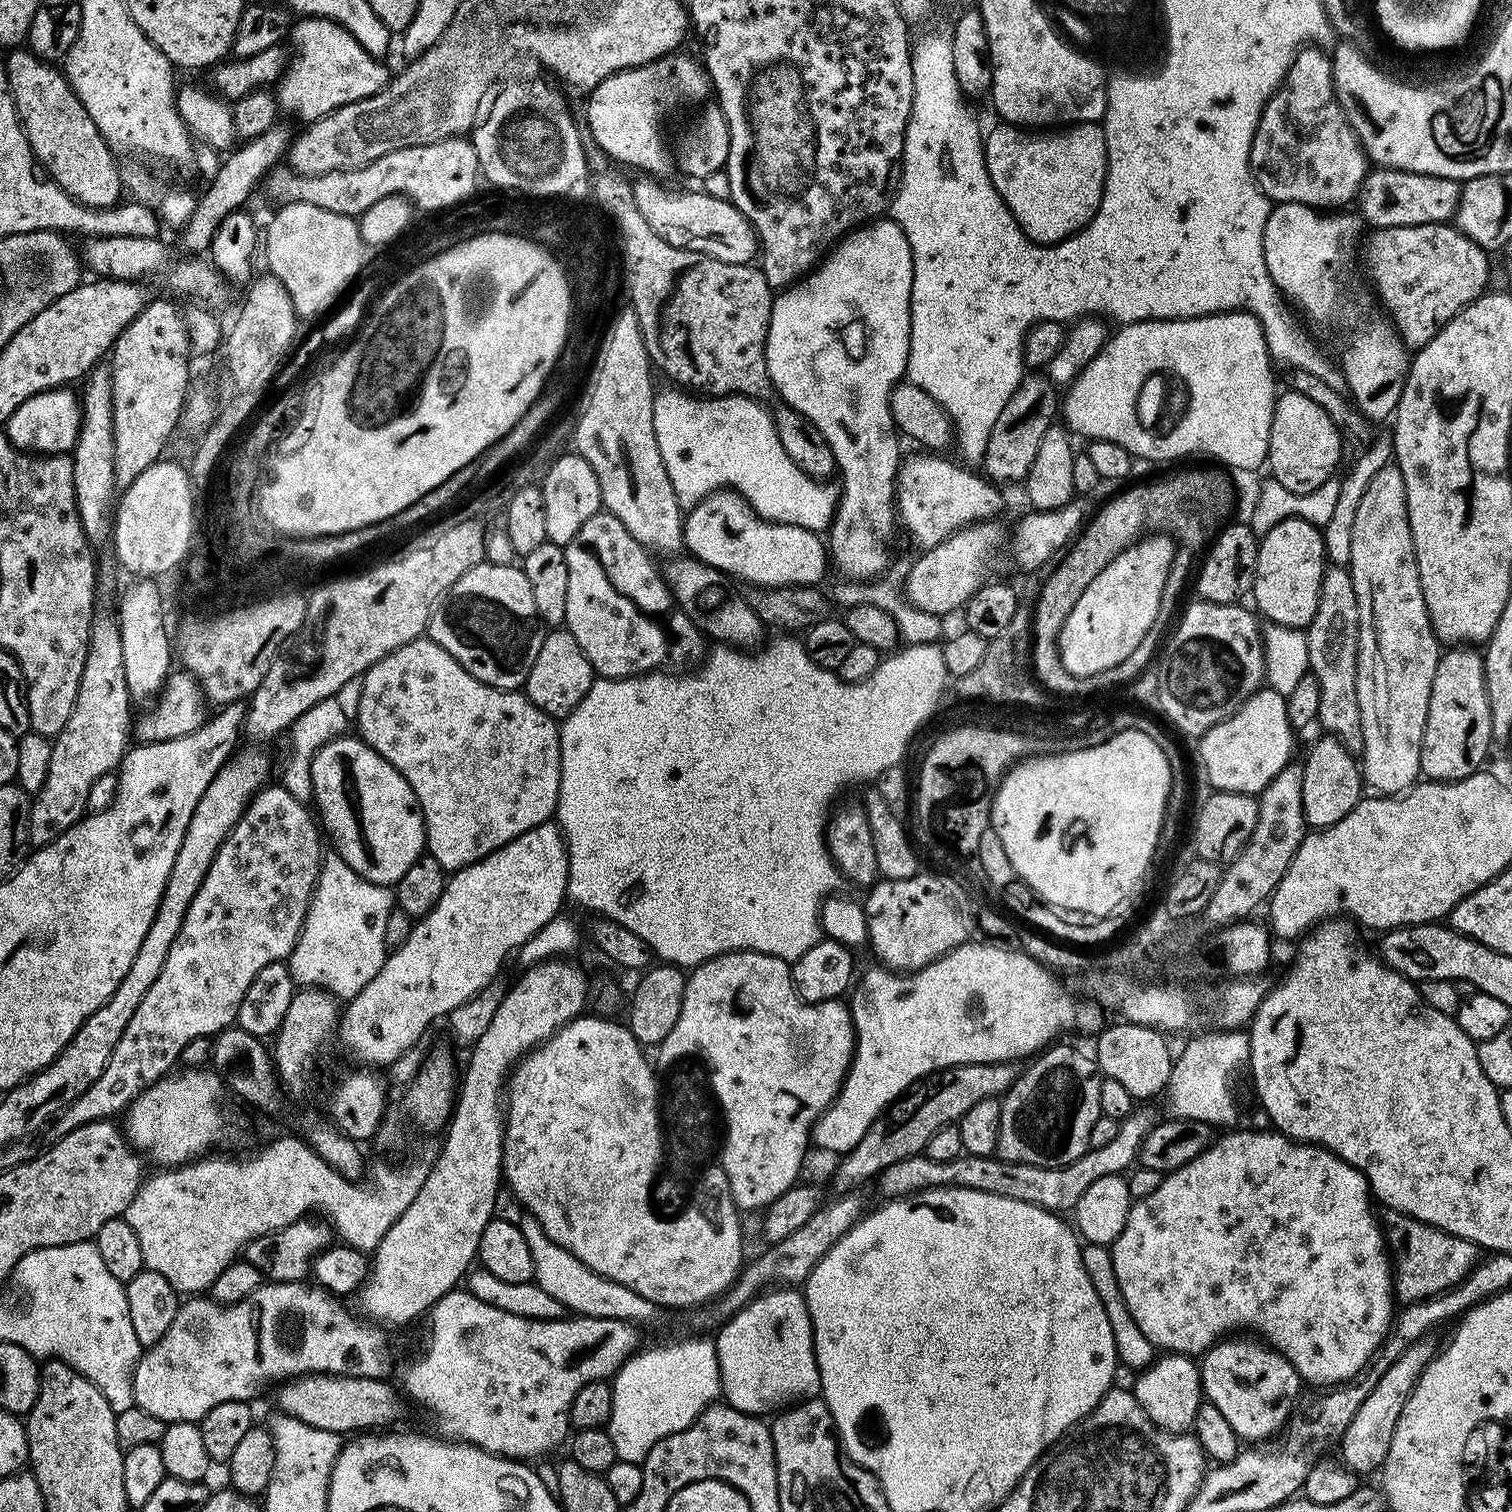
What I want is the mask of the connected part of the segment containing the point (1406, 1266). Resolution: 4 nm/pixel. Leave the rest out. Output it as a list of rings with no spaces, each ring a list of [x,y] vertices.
[[[1404,1213],[1390,1215],[1392,1225],[1389,1228],[1387,1225],[1386,1242],[1394,1261],[1394,1296],[1401,1305],[1435,1298],[1456,1287],[1481,1259],[1481,1249],[1474,1242],[1458,1238]]]

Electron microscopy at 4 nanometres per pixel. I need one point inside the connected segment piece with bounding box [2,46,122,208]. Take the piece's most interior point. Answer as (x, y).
(67, 143)

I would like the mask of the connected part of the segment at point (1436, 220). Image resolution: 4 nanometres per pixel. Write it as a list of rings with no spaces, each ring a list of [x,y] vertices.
[[[1376,166],[1369,171],[1358,193],[1359,215],[1365,221],[1368,219],[1373,229],[1443,224],[1455,217],[1461,187],[1461,181],[1450,178]]]

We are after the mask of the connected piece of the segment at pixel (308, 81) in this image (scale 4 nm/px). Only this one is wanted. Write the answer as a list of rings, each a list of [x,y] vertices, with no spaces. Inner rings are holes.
[[[304,18],[292,32],[296,57],[291,57],[278,83],[274,95],[279,111],[293,112],[303,122],[321,120],[350,102],[370,98],[388,85],[390,72],[383,68],[375,56],[366,54],[361,44],[348,33],[348,29],[335,20]]]

